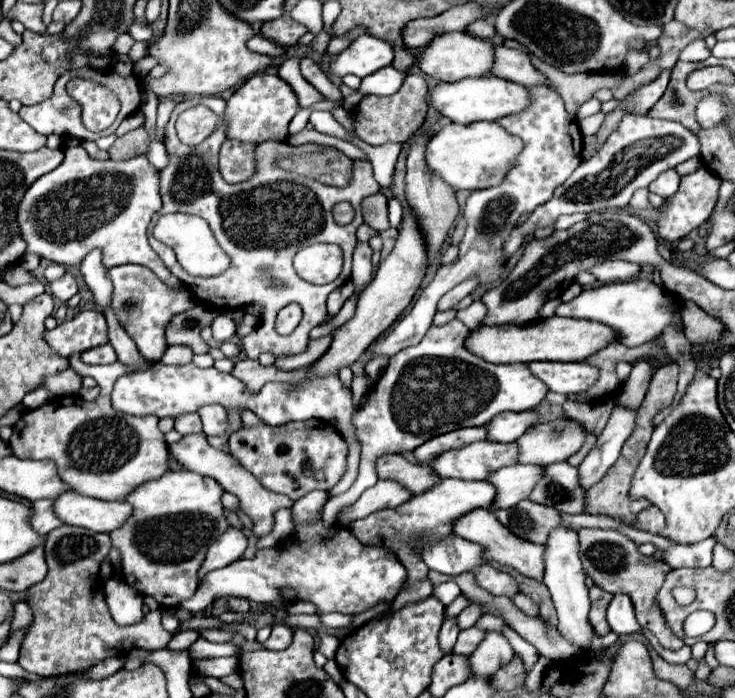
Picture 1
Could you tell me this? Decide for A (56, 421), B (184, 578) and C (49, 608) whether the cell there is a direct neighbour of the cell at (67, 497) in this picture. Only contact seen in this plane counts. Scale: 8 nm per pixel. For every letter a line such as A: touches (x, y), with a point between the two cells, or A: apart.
A: touches (93, 497)
B: touches (126, 518)
C: touches (85, 528)

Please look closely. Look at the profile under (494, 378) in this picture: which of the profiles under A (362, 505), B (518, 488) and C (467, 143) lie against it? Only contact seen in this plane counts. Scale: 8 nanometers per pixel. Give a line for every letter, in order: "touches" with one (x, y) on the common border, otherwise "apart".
A: touches (354, 502)
B: apart
C: apart

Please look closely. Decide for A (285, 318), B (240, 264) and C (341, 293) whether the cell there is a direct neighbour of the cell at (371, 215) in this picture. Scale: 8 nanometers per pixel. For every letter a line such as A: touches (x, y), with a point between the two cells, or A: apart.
A: apart
B: touches (362, 202)
C: apart

